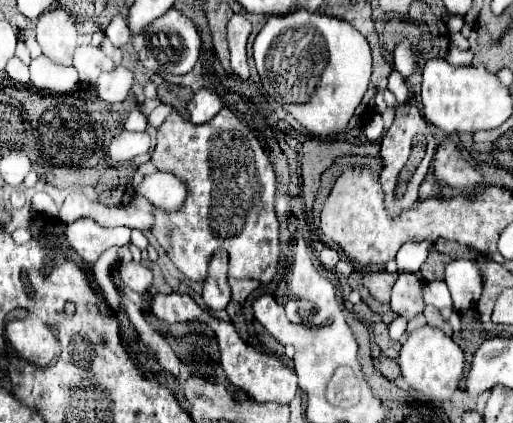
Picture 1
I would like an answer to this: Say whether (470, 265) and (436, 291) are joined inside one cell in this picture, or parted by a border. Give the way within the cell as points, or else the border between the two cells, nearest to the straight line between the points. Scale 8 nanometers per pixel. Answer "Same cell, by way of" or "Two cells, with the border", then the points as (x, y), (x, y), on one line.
Two cells, with the border (445, 280), (446, 285), (450, 290), (455, 310)

